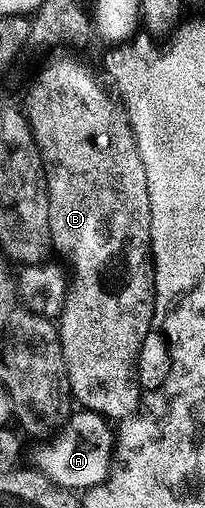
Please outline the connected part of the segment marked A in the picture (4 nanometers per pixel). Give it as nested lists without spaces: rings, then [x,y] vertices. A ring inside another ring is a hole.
[[[75,410],[75,413],[70,416],[71,413],[62,421],[59,431],[50,439],[50,442],[40,443],[43,445],[36,450],[33,464],[38,471],[49,477],[57,486],[72,490],[86,490],[102,484],[106,480],[111,469],[111,458],[115,454],[116,433],[107,417],[98,416],[96,412]]]

